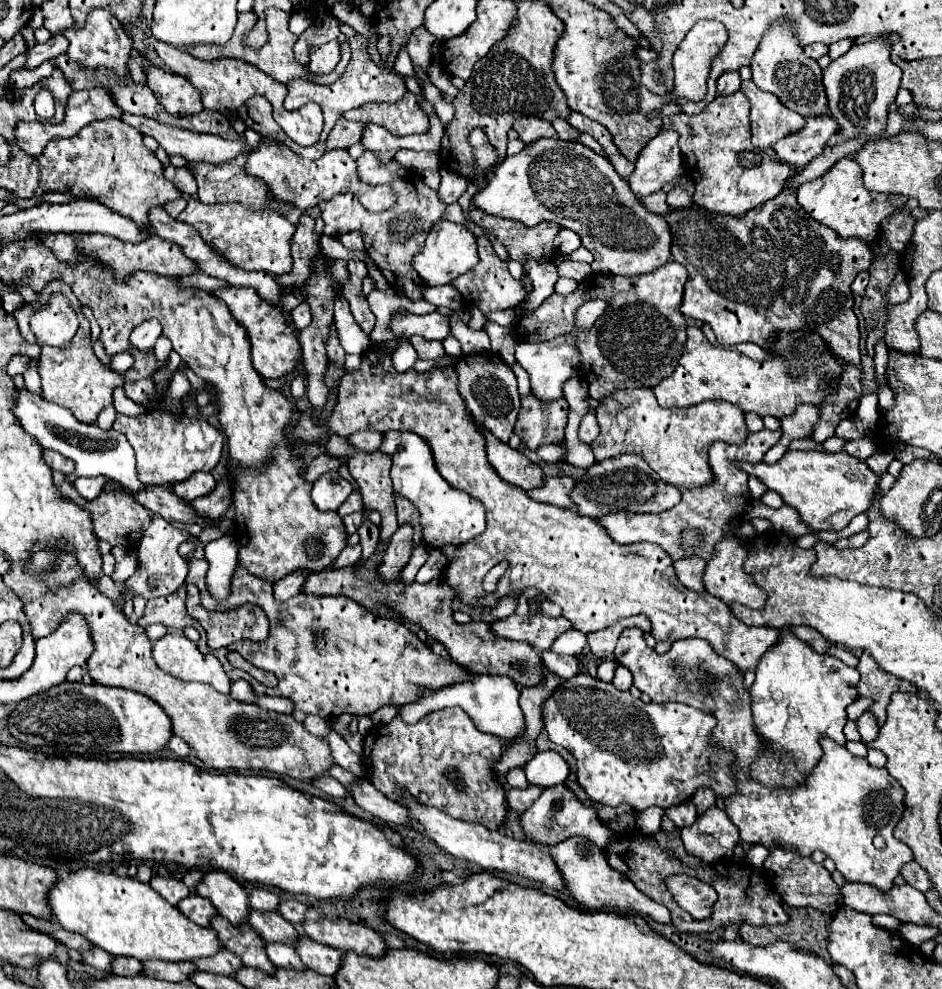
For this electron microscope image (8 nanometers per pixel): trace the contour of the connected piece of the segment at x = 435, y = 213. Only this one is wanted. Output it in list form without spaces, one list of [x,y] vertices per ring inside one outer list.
[[[365,151],[361,159],[357,159],[357,175],[363,183],[387,183],[397,193],[397,201],[391,209],[381,213],[369,213],[361,207],[357,201],[357,195],[345,193],[335,195],[331,201],[321,201],[321,219],[325,221],[325,235],[343,235],[347,231],[363,231],[365,233],[365,251],[367,255],[377,263],[387,283],[397,289],[399,293],[405,293],[411,301],[423,299],[421,277],[417,277],[417,271],[413,269],[413,257],[417,251],[423,249],[425,237],[429,235],[429,229],[441,219],[441,213],[445,209],[445,203],[439,201],[437,191],[427,187],[421,181],[421,175],[415,171],[409,171],[401,167],[395,159],[387,165],[379,165],[377,157],[371,151]]]

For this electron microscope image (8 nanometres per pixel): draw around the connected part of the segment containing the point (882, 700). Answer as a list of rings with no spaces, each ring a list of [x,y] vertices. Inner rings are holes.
[[[861,653],[857,671],[861,673],[861,681],[857,685],[859,697],[873,699],[873,705],[867,709],[875,715],[877,725],[881,727],[887,717],[887,705],[889,697],[893,693],[913,693],[919,695],[919,689],[915,685],[909,685],[907,681],[901,681],[899,677],[893,677],[891,673],[885,673],[869,653]]]

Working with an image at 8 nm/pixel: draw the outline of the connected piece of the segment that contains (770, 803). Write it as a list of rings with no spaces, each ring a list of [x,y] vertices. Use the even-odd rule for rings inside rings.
[[[821,737],[823,757],[817,761],[815,769],[805,777],[805,781],[793,789],[785,787],[767,787],[759,785],[753,779],[743,783],[741,795],[733,795],[725,799],[727,815],[737,825],[739,837],[751,845],[763,845],[767,849],[781,847],[785,851],[795,851],[801,857],[811,857],[813,851],[821,849],[829,859],[835,861],[837,871],[847,881],[859,881],[877,885],[877,889],[889,891],[893,887],[893,879],[901,873],[901,867],[913,859],[913,851],[893,837],[893,829],[903,815],[903,787],[897,779],[893,779],[885,767],[873,767],[863,757],[855,757],[847,751],[845,745],[835,743],[829,737]],[[881,835],[885,839],[885,847],[879,849],[873,845],[873,837]]]

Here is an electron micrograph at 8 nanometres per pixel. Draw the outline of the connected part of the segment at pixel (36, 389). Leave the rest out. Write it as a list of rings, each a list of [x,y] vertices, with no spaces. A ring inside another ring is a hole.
[[[31,361],[27,373],[23,375],[25,379],[25,387],[31,391],[31,393],[41,393],[41,381],[39,381],[39,373],[37,373],[37,363]]]

